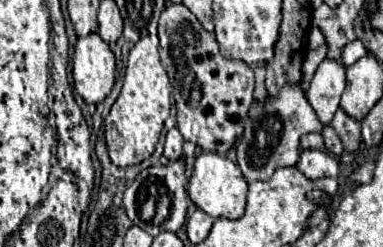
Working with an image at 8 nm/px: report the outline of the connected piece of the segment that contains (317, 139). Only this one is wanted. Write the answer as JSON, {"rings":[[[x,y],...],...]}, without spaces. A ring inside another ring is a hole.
{"rings":[[[304,134],[300,138],[300,150],[324,150],[324,142],[320,134]]]}

